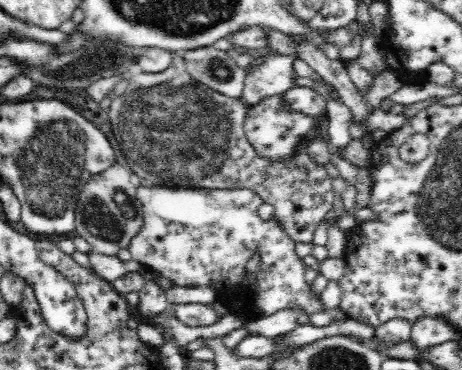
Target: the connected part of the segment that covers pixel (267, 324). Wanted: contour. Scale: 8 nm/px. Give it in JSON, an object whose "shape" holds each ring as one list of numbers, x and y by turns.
{"shape":[[282,309,282,311,276,311,272,315,263,316,256,320,250,319,245,323,247,335,276,337,282,333,290,333,304,320,302,313,301,309]]}

